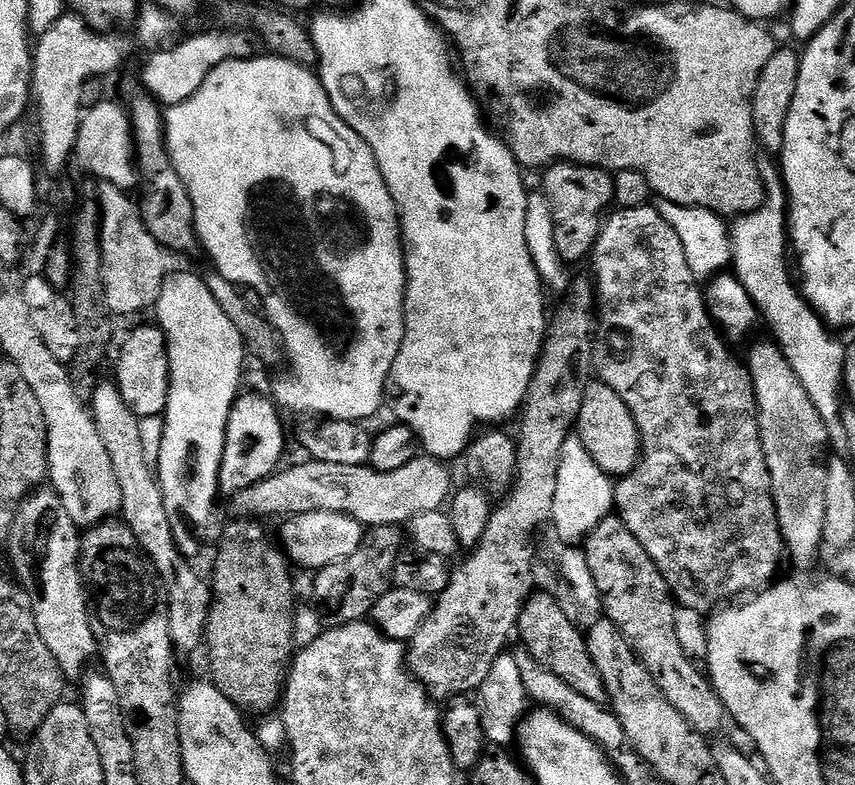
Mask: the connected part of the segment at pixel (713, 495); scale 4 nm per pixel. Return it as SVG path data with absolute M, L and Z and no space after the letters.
M659 207L620 208L613 211L603 221L600 236L596 239L596 245L592 247L590 253L591 260L592 268L596 271L594 292L598 297L598 331L594 336L591 363L596 364L596 372L600 375L597 376L599 383L610 386L610 390L614 390L614 394L618 394L618 398L622 398L622 402L626 402L626 406L632 412L636 429L640 431L640 460L636 463L634 471L615 485L615 511L620 511L617 512L618 519L627 526L630 534L634 534L634 538L638 538L638 542L644 547L646 554L650 554L656 568L664 576L664 581L668 583L668 591L672 593L673 597L681 605L684 603L686 607L693 608L696 612L709 611L708 613L711 613L713 610L740 598L735 598L735 596L740 596L743 592L752 594L771 585L778 576L776 567L780 564L782 537L780 525L776 523L776 504L772 501L772 483L768 477L768 467L760 441L760 427L756 417L756 395L752 389L752 378L748 374L747 367L741 361L739 364L732 357L731 350L727 348L729 345L726 343L725 337L711 323L708 323L709 325L672 324L669 328L656 328L656 316L707 317L709 315L705 289L694 274L694 270L690 270L690 262L686 262L686 250L682 250L682 242L678 242L678 234L674 234L670 222L666 222L666 218L662 218Z

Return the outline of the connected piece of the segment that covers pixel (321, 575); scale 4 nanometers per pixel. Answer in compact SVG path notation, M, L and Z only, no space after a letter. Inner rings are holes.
M373 528L365 535L362 546L337 564L331 564L315 573L312 596L320 607L320 612L329 625L353 624L355 620L365 619L373 606L393 587L392 571L400 556L400 536L396 528Z

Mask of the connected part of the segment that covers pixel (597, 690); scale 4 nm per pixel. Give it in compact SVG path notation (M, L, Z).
M536 592L529 597L520 612L518 636L521 636L523 647L539 666L560 677L584 698L603 705L607 701L608 691L605 690L605 683L602 682L589 654L587 639L581 634L582 630L577 623L574 620L572 622L563 608L556 603L554 596L550 592Z

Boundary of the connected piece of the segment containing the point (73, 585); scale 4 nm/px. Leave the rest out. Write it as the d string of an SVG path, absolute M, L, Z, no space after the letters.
M57 514L44 540L44 557L40 560L40 585L32 596L32 613L46 642L46 650L54 654L61 672L69 681L79 681L89 667L88 659L95 657L98 645L88 617L86 576L82 571L82 536L75 524L63 514Z

